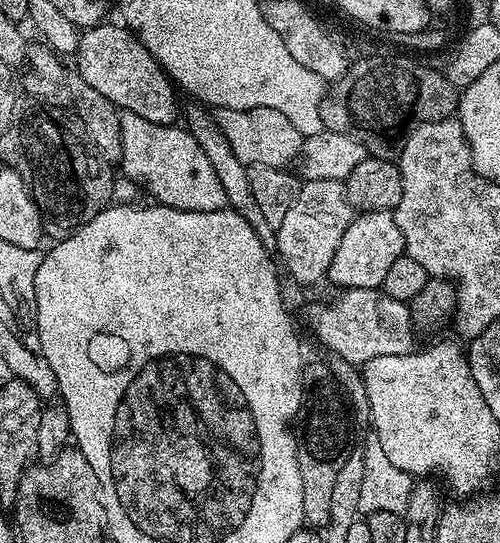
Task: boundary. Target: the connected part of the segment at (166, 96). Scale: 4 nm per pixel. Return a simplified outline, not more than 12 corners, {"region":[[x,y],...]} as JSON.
{"region":[[127,26],[81,33],[75,73],[150,124],[178,118],[168,74]]}

